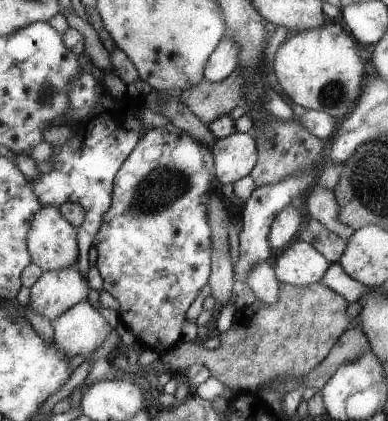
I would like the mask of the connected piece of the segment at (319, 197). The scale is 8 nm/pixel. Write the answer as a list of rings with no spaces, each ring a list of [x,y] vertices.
[[[315,184],[309,194],[307,199],[309,217],[320,221],[326,229],[340,235],[342,239],[350,239],[350,235],[355,230],[338,221],[340,207],[338,207],[334,192],[322,185]]]

